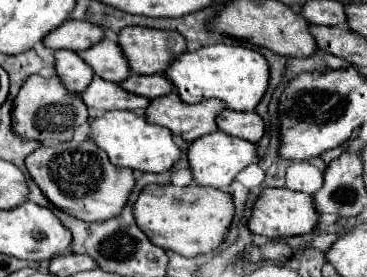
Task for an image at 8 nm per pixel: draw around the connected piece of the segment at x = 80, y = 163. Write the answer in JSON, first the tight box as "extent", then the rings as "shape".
{"extent":[25,140,135,222],"shape":[[[69,140],[47,146],[43,144],[27,156],[25,166],[31,180],[41,188],[41,192],[53,206],[85,222],[109,220],[111,216],[117,216],[135,186],[135,176],[131,168],[115,168],[107,160],[107,154],[99,152],[99,148],[95,148],[87,140]]]}

